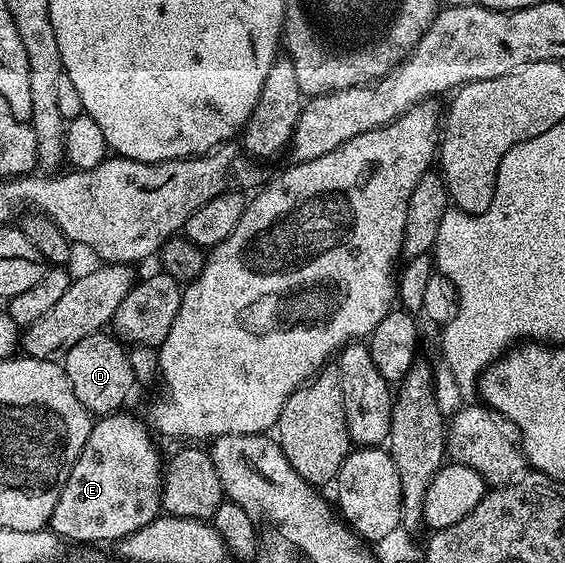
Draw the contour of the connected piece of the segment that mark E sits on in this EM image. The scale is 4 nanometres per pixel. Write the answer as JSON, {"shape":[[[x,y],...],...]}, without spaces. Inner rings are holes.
{"shape":[[[112,414],[96,419],[91,426],[91,433],[85,442],[85,446],[81,450],[81,454],[77,458],[77,462],[73,466],[73,470],[69,470],[69,478],[65,482],[65,486],[61,490],[61,494],[57,498],[57,506],[53,506],[53,514],[51,515],[50,531],[56,532],[64,541],[80,540],[83,544],[99,544],[102,540],[112,540],[118,542],[133,534],[137,530],[141,530],[145,525],[156,520],[161,512],[161,489],[163,486],[163,478],[161,475],[161,460],[159,464],[159,456],[155,453],[155,448],[151,445],[152,433],[141,428],[131,417],[123,416],[124,414]]]}

